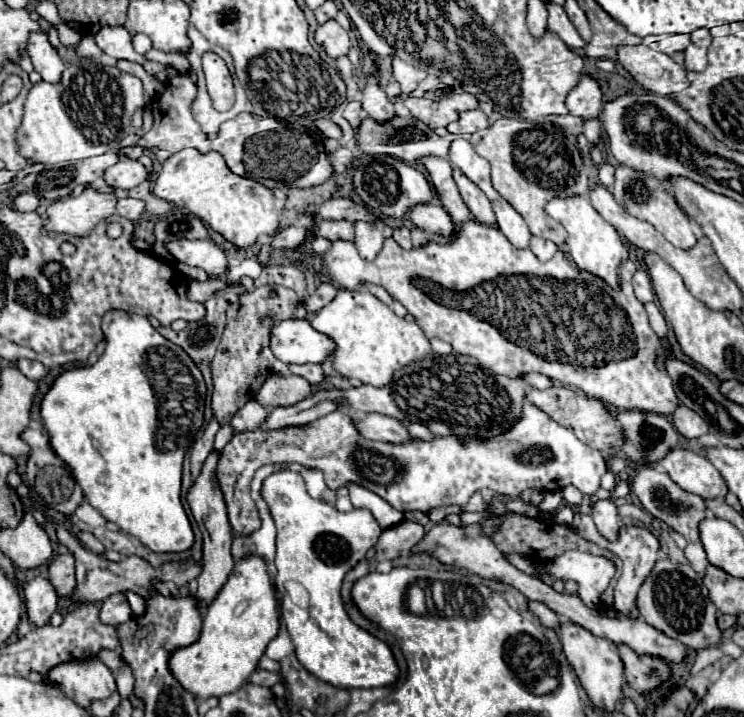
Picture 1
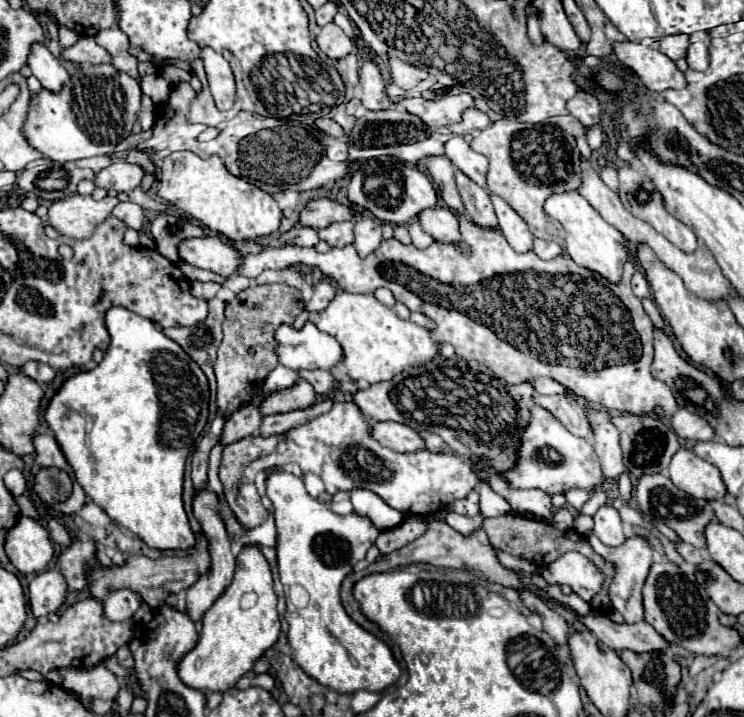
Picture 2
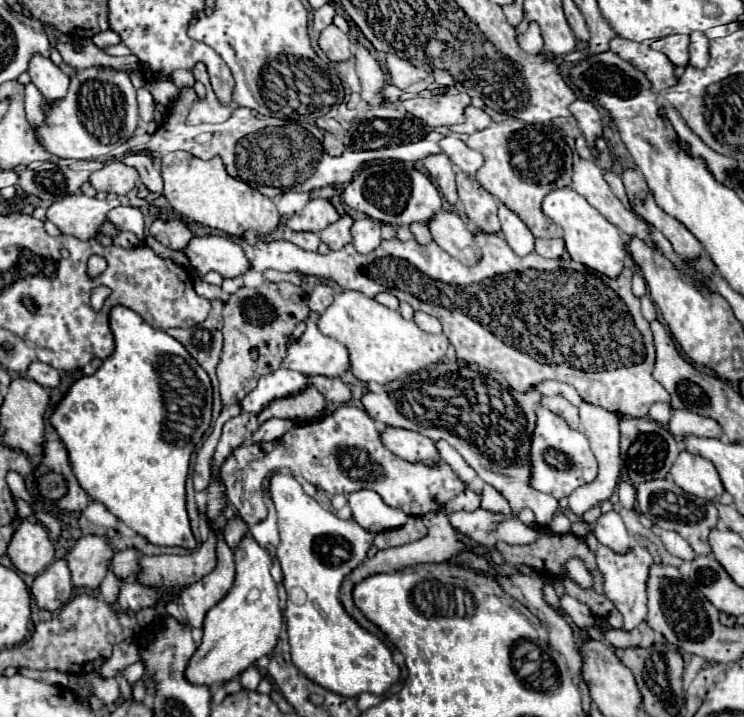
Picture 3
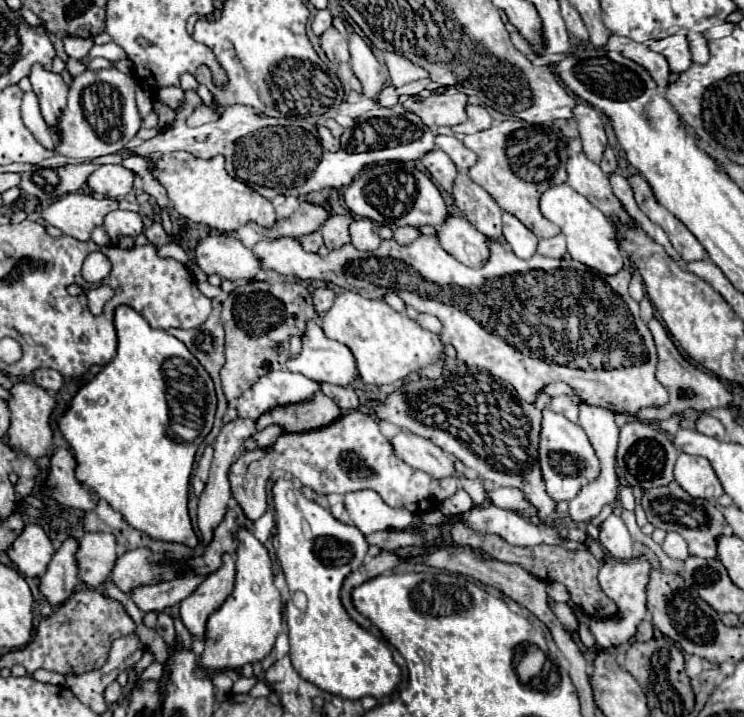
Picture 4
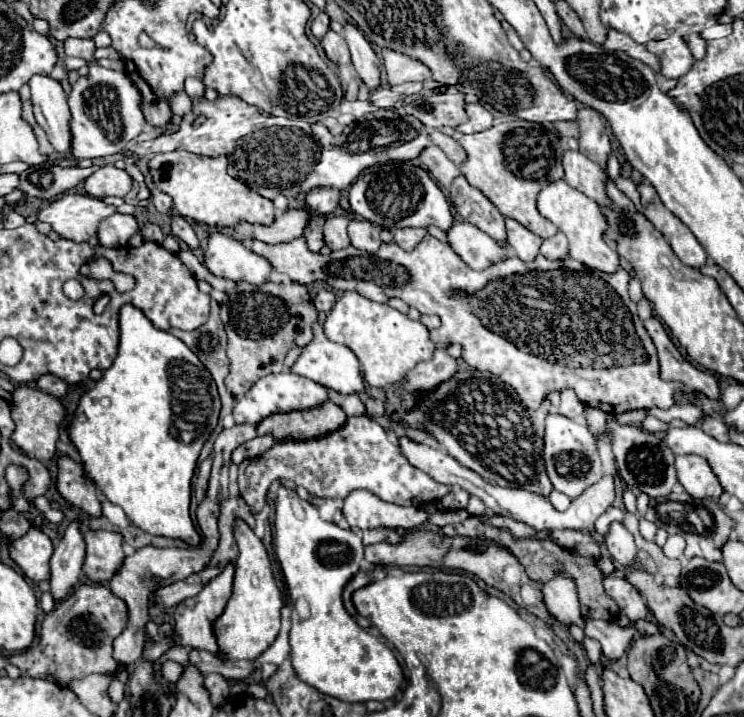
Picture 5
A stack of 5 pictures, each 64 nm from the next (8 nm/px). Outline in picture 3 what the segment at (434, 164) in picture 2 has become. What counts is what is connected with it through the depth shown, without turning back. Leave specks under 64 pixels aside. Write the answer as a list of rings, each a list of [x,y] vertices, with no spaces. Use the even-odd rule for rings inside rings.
[[[432,154],[428,158],[422,160],[424,168],[428,170],[430,178],[434,180],[434,184],[442,190],[444,198],[454,204],[458,202],[458,196],[456,196],[456,184],[454,184],[454,168],[452,168],[452,162],[446,154]]]

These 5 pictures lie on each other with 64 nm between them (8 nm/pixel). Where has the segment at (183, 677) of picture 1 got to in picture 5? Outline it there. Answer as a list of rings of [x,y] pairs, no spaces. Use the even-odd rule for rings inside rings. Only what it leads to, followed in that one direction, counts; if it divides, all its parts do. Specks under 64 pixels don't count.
[[[244,520],[234,522],[234,538],[240,548],[236,560],[234,588],[224,614],[214,624],[214,634],[218,638],[224,660],[256,660],[276,640],[280,632],[280,612],[284,602],[274,582],[272,566],[262,540]]]

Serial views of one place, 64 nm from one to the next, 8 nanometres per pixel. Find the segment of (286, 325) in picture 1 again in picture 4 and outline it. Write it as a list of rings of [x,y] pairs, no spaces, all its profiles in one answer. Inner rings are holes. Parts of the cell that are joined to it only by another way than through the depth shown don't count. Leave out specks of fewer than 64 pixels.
[[[310,320],[308,322],[308,332],[302,340],[302,352],[296,360],[288,360],[286,362],[286,368],[290,372],[298,372],[298,374],[304,374],[306,378],[314,380],[314,382],[326,382],[326,384],[338,384],[342,388],[352,388],[356,384],[356,360],[354,360],[354,354],[350,352],[348,346],[336,342],[336,340],[330,340],[324,336],[322,328]]]

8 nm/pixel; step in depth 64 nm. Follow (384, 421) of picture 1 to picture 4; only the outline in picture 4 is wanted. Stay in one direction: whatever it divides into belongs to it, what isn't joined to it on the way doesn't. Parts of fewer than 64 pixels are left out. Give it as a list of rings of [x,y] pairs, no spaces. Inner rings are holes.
[[[400,432],[396,434],[392,440],[396,454],[410,464],[412,468],[424,470],[426,474],[430,474],[436,480],[448,478],[448,476],[458,476],[456,468],[454,468],[454,460],[442,450],[438,448],[434,442],[416,436],[412,432]]]

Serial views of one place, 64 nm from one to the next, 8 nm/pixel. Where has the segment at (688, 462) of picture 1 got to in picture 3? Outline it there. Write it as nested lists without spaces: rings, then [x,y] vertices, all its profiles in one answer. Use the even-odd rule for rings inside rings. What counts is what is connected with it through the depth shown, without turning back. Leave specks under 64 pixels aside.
[[[682,450],[680,456],[676,458],[676,464],[672,466],[670,476],[684,492],[704,500],[716,500],[724,492],[724,486],[720,482],[720,476],[714,464],[686,450]]]

